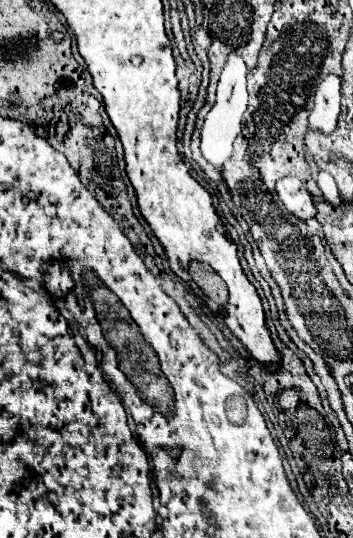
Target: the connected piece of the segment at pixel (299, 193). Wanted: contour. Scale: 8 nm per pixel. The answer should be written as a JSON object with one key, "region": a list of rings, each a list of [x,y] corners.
{"region":[[[282,178],[276,182],[276,192],[286,206],[286,210],[300,220],[308,220],[316,216],[316,206],[310,196],[310,192],[304,188],[304,184],[298,178]]]}

